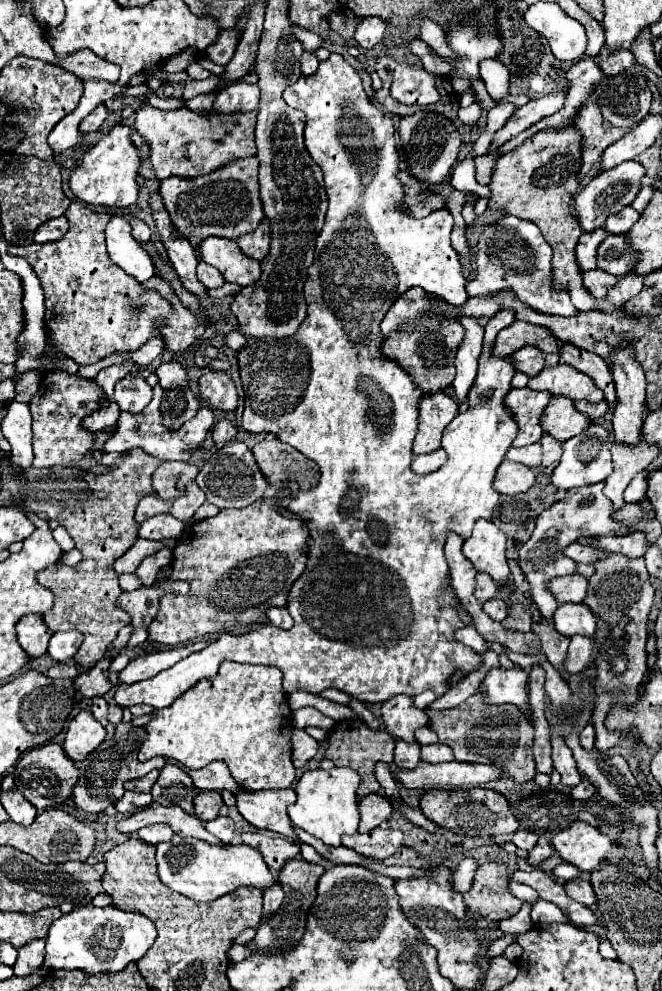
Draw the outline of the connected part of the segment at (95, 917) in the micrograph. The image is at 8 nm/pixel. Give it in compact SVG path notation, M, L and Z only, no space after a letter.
M84 905L72 909L50 925L46 937L46 959L48 969L82 969L90 975L104 971L122 971L130 961L138 961L156 939L154 923L142 913L122 911L114 905L94 907Z

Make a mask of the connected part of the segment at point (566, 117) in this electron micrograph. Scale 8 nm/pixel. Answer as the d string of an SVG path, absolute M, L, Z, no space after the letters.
M582 59L582 61L578 61L578 63L566 73L566 77L570 79L570 85L568 85L568 95L566 95L564 107L562 107L558 113L554 113L554 115L542 119L540 123L536 123L536 125L532 125L530 129L522 131L518 137L514 137L514 139L510 139L508 143L504 143L500 153L506 153L506 151L518 147L524 139L528 139L530 135L534 135L534 133L538 133L538 131L542 131L542 129L562 127L564 123L570 123L570 121L578 115L580 107L586 103L588 95L590 95L590 93L596 89L596 85L602 81L602 73L600 73L598 65L596 65L592 59Z

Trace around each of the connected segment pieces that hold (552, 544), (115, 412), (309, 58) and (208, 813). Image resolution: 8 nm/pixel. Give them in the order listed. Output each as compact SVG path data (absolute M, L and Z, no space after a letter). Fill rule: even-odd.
M596 483L592 487L578 487L576 491L568 491L562 501L556 501L538 517L532 537L520 547L518 565L530 583L532 601L538 605L542 617L548 621L552 621L552 615L558 607L556 597L548 589L548 583L554 577L564 577L564 575L576 573L576 563L572 559L568 559L562 551L572 543L590 543L600 535L626 537L634 531L624 521L614 519L616 509L612 507L612 501L602 493L602 487L604 487L604 483Z
M110 401L106 407L102 407L100 411L92 413L86 421L84 421L84 427L88 427L90 431L102 431L110 425L116 425L118 421L118 415L120 415L120 407L116 401Z
M304 53L302 55L302 73L312 75L318 69L318 59L314 53Z
M200 791L194 799L194 815L202 821L212 821L224 811L224 801L218 791Z

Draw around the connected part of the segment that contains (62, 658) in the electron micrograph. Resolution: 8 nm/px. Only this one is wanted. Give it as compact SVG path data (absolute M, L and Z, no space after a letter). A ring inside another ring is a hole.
M74 629L56 631L56 633L52 633L50 643L48 643L48 655L56 663L66 663L66 661L70 661L76 655L80 643L82 643L80 631L74 631Z

